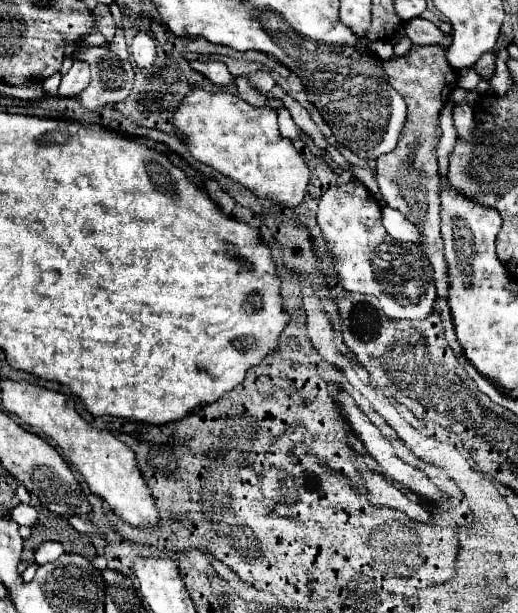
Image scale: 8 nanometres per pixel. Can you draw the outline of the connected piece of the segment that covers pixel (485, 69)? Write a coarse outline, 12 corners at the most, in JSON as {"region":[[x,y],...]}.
{"region":[[487,51],[475,63],[483,79],[495,71],[495,53]]}

